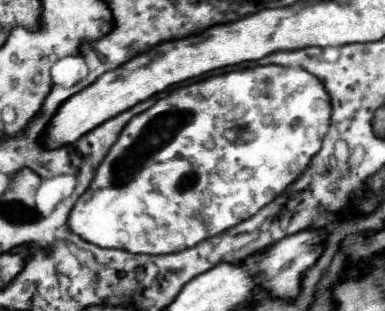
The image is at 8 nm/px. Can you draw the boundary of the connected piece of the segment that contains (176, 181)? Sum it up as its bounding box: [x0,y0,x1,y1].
[70,66,330,254]

